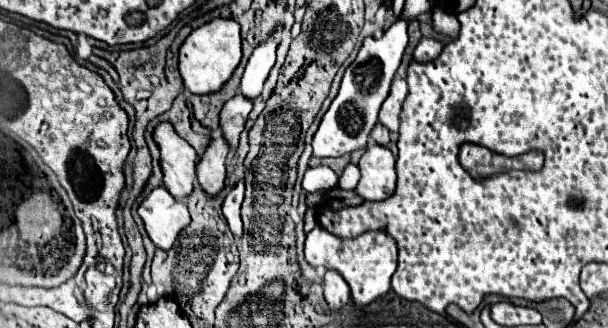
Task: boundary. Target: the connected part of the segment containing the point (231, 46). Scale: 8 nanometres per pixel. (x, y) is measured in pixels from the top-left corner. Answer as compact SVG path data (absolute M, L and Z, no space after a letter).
M211 20L193 30L179 50L179 72L185 88L193 94L211 94L223 88L241 60L241 34L235 20Z

